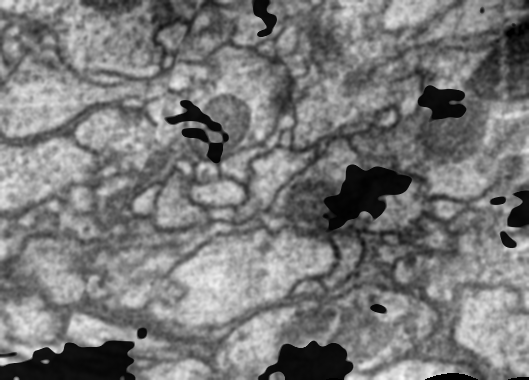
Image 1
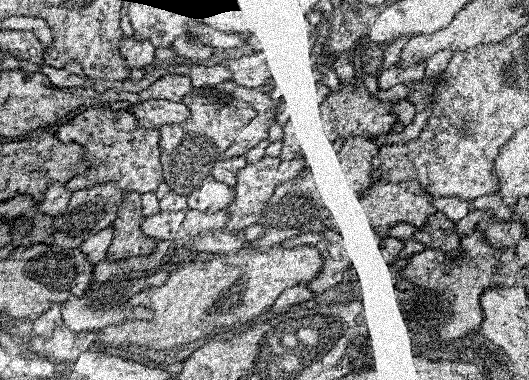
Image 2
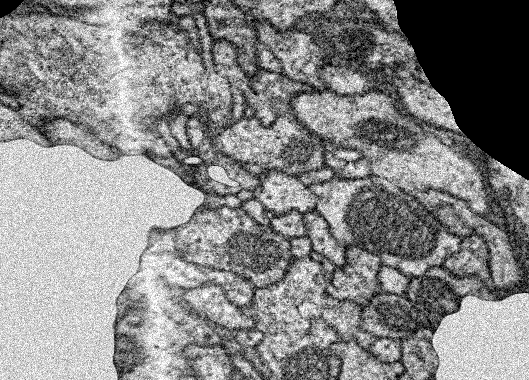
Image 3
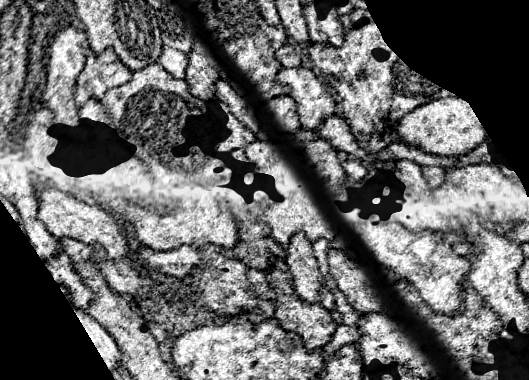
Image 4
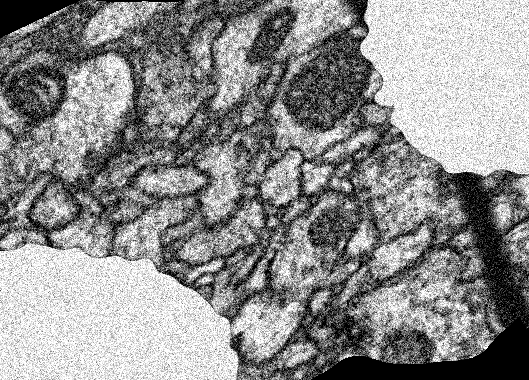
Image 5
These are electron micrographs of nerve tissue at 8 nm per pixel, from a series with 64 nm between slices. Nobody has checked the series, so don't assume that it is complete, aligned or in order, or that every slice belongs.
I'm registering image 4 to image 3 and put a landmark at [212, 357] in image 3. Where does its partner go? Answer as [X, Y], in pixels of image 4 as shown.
[323, 35]

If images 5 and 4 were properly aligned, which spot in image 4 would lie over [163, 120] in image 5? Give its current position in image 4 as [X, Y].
[237, 287]

